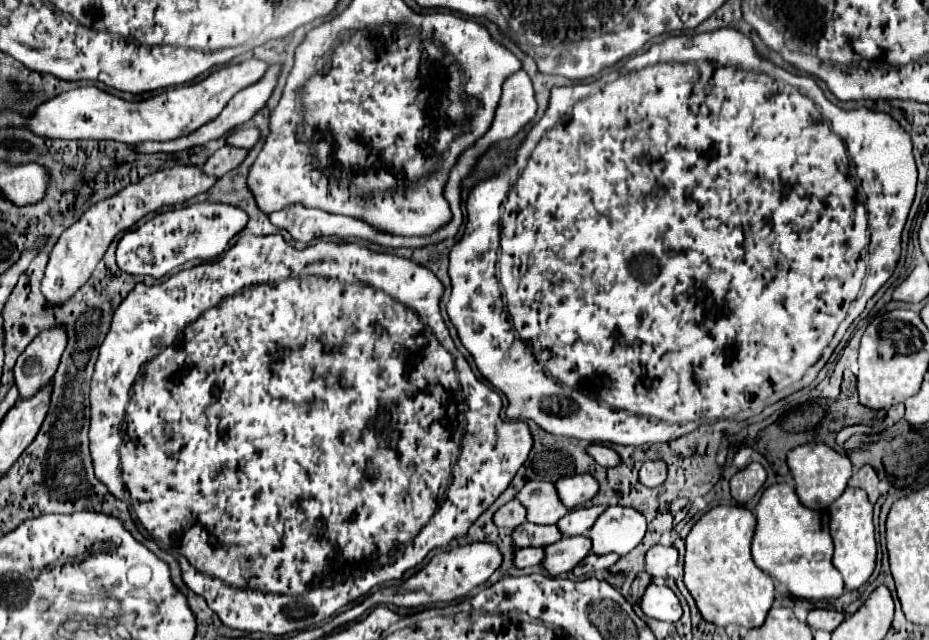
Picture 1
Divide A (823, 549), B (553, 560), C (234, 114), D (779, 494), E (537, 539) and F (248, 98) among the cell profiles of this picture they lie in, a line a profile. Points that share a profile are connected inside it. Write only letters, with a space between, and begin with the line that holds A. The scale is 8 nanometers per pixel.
A D
B
C F
E

